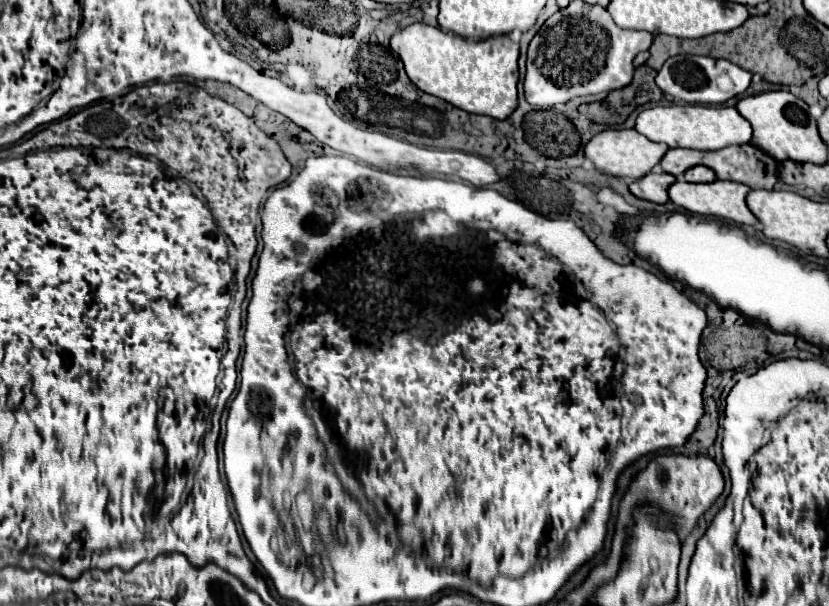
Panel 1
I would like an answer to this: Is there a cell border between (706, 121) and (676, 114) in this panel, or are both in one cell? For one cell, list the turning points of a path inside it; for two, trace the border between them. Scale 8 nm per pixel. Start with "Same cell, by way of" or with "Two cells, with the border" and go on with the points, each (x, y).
Same cell, by way of (693, 124)

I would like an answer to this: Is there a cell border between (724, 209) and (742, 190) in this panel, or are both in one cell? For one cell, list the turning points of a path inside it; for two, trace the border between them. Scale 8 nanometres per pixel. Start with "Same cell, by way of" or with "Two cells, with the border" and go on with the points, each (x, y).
Same cell, by way of (734, 199)

